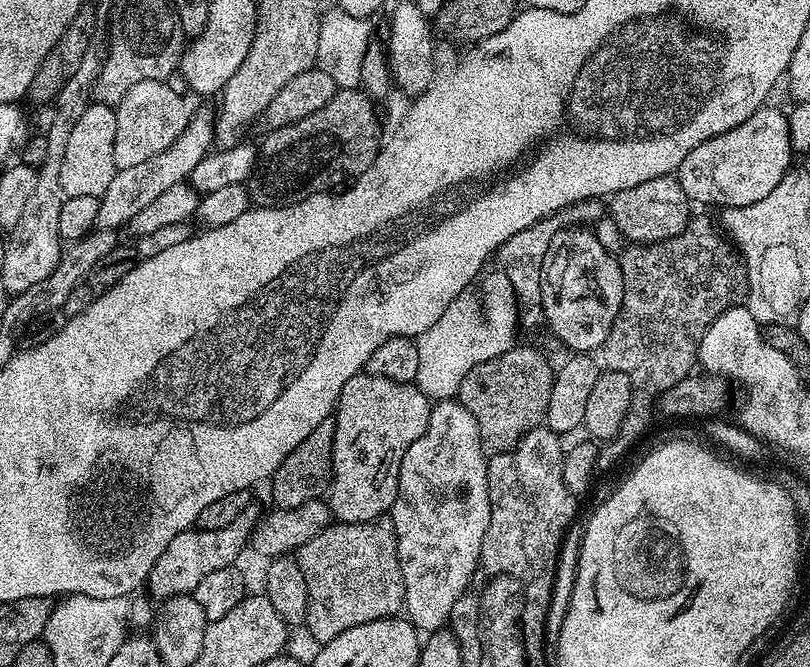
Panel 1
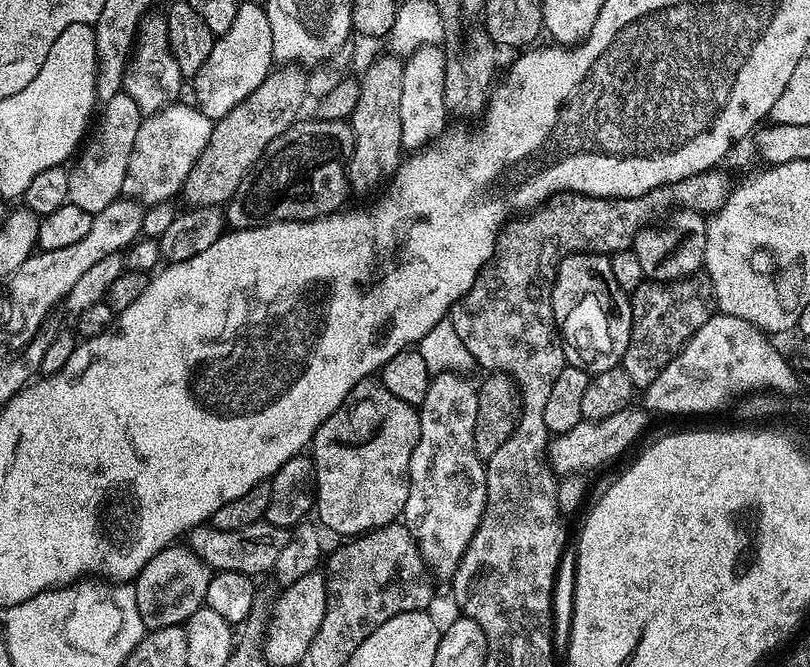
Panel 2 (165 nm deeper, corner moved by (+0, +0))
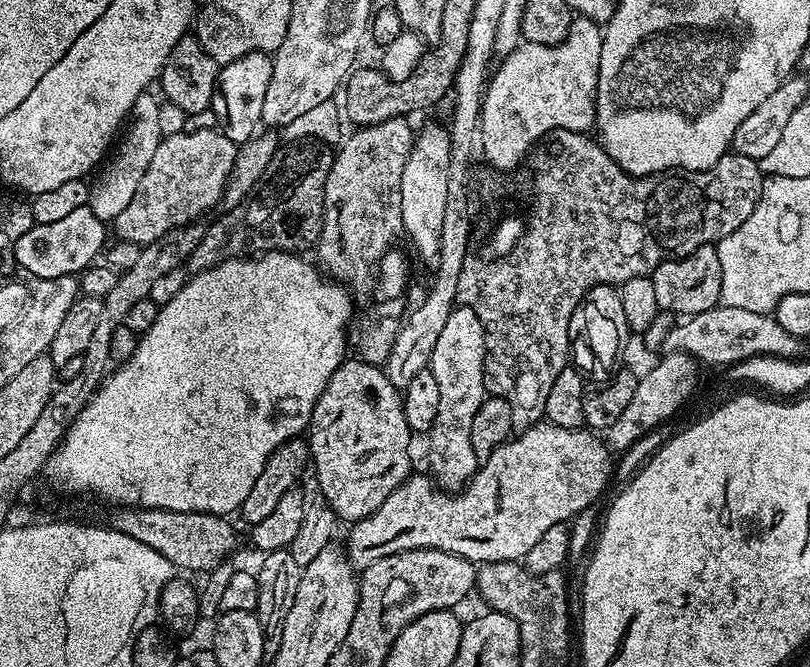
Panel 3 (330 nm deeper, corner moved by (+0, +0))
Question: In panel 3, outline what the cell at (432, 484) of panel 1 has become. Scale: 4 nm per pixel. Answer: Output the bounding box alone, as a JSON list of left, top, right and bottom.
[426,306,486,492]

